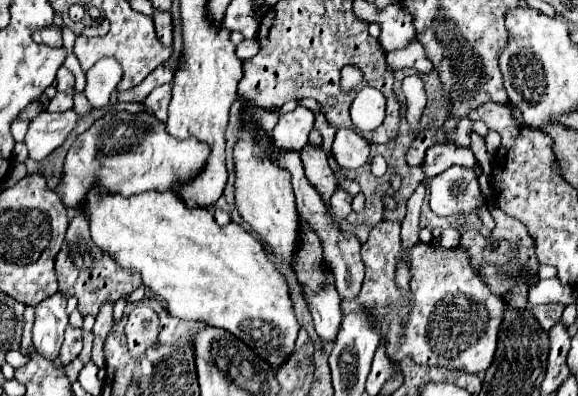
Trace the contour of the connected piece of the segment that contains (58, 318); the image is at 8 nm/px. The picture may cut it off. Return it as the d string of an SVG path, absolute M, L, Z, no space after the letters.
M56 293L38 303L36 321L32 327L34 349L42 357L58 357L66 327L68 327L68 315L66 315L66 299L62 293Z

